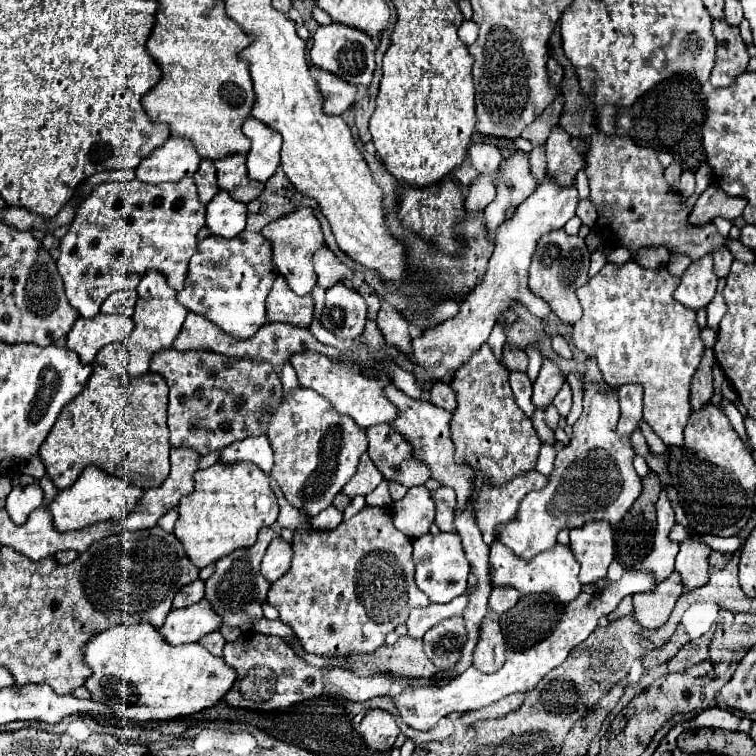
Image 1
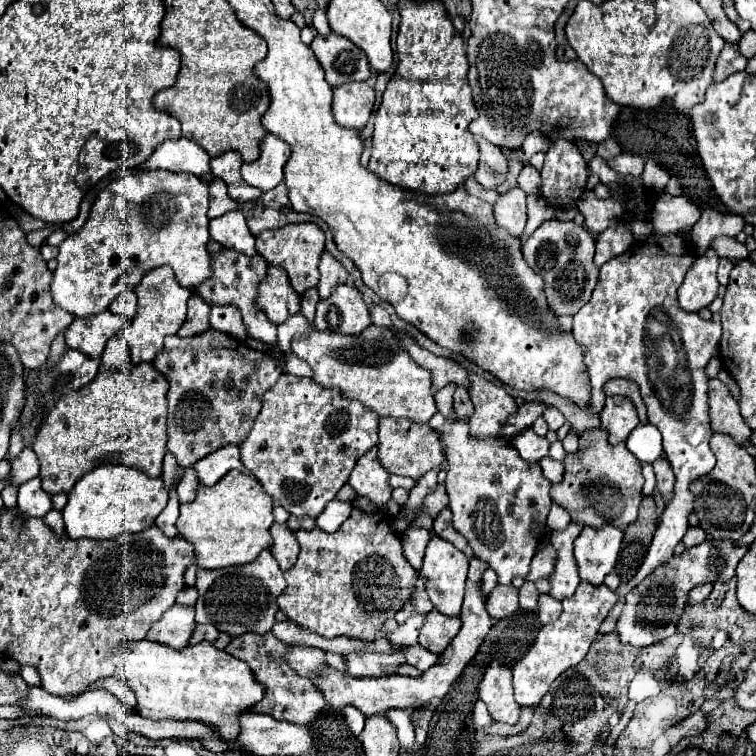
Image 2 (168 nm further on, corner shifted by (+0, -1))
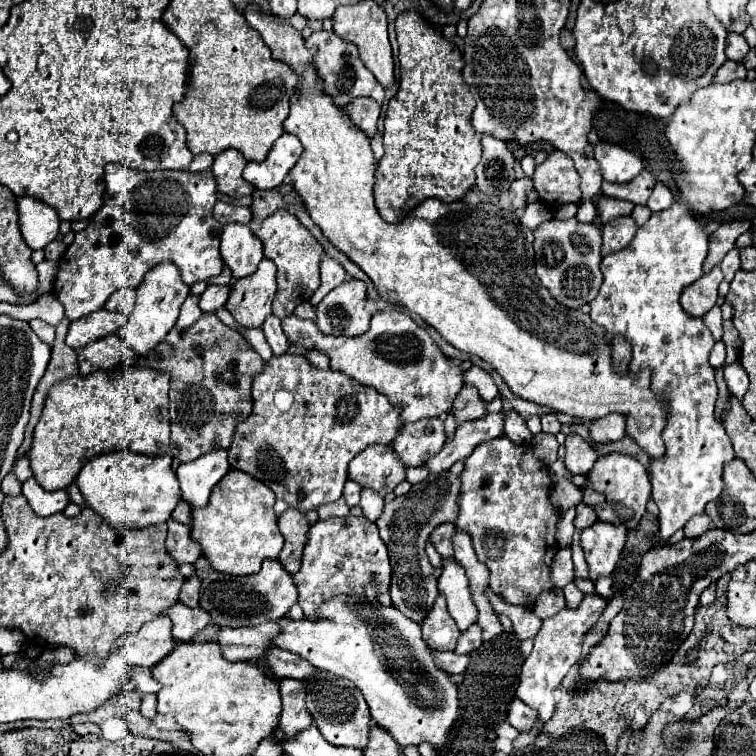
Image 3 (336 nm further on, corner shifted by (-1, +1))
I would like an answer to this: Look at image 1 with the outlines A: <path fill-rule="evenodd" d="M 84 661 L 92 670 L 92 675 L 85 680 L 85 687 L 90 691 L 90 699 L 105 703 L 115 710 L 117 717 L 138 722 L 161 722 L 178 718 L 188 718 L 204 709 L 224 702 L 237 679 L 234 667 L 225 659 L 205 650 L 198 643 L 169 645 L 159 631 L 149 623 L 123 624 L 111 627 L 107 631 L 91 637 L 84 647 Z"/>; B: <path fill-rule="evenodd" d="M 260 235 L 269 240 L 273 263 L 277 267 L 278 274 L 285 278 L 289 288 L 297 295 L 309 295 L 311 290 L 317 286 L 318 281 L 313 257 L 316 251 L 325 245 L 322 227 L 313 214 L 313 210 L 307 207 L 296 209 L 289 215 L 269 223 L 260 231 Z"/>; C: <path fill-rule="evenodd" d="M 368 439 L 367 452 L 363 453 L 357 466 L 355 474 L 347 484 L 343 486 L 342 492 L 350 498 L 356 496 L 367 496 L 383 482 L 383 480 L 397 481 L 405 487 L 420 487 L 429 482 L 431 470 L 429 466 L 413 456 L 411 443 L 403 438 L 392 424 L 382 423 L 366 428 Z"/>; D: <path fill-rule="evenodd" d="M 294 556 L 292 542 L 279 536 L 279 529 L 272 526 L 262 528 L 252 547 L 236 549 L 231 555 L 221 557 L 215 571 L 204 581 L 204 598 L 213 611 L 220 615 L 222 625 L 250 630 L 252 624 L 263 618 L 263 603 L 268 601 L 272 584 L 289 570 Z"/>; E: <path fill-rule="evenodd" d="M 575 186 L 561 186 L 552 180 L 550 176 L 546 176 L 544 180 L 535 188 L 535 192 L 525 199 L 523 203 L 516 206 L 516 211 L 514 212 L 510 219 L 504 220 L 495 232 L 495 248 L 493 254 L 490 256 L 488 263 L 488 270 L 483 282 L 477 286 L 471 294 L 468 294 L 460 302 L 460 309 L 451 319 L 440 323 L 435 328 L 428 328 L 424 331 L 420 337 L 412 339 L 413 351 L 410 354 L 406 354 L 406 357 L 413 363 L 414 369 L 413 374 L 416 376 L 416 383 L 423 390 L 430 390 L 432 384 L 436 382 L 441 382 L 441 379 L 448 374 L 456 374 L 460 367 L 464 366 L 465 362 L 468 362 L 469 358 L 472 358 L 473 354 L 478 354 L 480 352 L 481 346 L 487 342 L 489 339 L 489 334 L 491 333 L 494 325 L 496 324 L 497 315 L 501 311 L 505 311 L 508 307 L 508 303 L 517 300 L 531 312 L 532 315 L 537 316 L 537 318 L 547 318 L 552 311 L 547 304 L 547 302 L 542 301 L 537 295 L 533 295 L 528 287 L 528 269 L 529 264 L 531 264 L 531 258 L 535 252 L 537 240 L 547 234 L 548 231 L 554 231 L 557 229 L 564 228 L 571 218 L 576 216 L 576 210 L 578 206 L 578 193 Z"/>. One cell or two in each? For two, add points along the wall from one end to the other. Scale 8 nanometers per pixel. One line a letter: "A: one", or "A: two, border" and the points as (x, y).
A: one
B: one
C: two, border (366, 452), (374, 466), (384, 479)
D: two, border (278, 535), (268, 544), (260, 562), (260, 571), (271, 584)
E: one

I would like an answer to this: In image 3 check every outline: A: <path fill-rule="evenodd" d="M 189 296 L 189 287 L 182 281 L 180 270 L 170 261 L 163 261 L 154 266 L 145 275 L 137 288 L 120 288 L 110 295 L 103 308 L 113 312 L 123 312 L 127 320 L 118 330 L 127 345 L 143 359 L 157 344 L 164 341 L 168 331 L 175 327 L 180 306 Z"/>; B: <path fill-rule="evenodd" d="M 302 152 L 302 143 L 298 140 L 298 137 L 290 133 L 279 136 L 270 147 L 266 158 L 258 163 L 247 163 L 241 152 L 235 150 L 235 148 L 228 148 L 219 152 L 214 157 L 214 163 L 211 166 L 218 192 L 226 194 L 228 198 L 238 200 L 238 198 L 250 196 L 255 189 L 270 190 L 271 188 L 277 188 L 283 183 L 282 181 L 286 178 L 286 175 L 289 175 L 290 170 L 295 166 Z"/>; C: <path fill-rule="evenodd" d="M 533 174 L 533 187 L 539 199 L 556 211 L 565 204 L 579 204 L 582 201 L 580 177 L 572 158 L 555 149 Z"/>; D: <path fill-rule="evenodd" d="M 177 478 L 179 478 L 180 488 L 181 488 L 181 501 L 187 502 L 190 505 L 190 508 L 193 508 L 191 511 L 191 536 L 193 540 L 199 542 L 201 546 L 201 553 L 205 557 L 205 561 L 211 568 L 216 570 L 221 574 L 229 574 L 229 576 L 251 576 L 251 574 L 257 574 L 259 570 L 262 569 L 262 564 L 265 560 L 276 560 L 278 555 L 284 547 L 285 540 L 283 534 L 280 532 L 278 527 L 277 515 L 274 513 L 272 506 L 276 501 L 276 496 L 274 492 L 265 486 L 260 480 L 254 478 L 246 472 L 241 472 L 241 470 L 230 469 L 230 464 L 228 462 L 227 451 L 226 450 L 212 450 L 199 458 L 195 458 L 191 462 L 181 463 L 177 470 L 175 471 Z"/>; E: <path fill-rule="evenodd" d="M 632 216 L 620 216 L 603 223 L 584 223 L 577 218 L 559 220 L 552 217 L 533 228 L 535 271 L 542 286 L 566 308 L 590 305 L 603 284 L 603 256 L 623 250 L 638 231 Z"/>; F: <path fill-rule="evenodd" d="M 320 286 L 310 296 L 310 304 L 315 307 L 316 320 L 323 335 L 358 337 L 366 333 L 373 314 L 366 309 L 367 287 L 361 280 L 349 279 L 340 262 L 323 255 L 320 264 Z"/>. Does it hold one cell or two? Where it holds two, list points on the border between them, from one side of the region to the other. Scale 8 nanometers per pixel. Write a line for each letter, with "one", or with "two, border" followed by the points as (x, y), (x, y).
A: two, border (135, 288), (134, 304), (128, 315)
B: two, border (247, 163), (243, 167), (242, 176), (254, 189)
C: one
D: two, border (231, 469), (211, 490), (207, 502), (193, 509)
E: two, border (600, 224), (600, 252), (603, 255)
F: two, border (348, 278), (334, 287), (315, 307)

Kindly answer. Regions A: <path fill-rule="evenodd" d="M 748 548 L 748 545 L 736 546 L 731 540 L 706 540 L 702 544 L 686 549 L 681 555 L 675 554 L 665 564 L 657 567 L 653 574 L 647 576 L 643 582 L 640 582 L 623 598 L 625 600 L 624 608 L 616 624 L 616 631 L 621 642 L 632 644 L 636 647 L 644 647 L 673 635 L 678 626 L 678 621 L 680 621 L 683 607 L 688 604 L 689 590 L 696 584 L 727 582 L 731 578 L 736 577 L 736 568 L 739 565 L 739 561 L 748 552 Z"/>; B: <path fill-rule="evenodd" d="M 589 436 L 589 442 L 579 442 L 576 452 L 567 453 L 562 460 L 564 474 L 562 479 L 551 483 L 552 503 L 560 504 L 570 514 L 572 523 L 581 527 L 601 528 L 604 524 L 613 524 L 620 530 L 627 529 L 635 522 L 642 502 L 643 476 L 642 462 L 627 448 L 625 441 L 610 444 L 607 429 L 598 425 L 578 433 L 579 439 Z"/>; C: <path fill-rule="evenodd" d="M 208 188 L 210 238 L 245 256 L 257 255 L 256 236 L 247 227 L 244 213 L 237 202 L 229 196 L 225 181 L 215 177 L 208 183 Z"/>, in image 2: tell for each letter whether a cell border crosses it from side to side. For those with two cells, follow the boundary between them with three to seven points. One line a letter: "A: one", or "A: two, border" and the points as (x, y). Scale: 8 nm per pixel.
A: one
B: one
C: two, border (237, 206), (235, 209), (210, 219)

